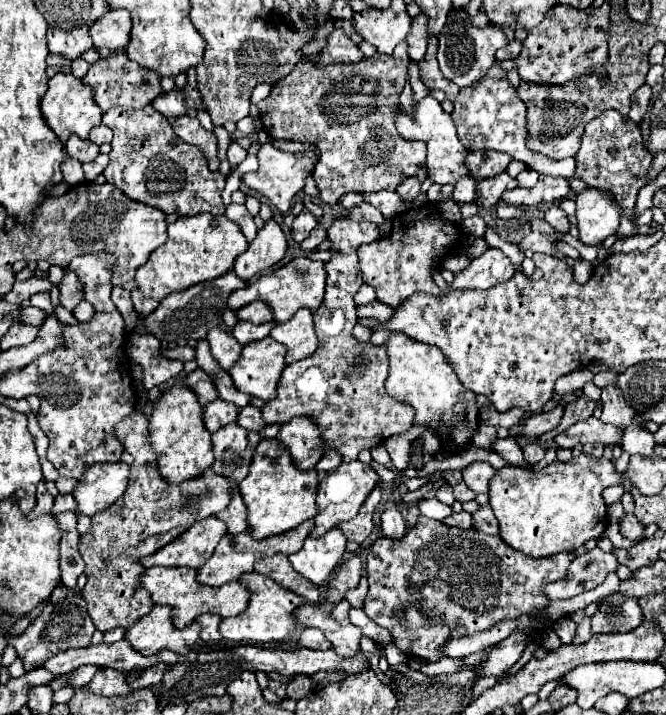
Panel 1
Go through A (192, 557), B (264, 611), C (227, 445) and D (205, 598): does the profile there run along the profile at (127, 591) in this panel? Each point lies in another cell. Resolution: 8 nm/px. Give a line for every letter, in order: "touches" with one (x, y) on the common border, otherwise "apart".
A: touches (174, 539)
B: apart
C: touches (224, 474)
D: touches (145, 588)

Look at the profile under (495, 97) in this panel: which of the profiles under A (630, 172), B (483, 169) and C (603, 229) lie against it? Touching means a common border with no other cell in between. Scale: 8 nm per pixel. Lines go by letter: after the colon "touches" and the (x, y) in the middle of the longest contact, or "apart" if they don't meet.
A: touches (576, 176)
B: touches (492, 150)
C: touches (581, 190)

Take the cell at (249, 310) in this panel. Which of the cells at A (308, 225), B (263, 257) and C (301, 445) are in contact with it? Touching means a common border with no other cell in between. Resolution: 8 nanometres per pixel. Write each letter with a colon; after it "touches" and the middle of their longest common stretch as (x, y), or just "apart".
A: apart
B: apart
C: apart

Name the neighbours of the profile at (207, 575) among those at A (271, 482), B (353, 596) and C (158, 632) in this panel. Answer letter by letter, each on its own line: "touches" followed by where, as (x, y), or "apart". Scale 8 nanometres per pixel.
A: touches (277, 534)
B: apart
C: apart

